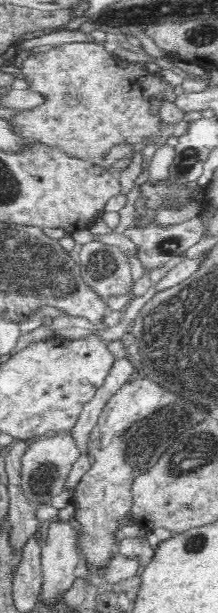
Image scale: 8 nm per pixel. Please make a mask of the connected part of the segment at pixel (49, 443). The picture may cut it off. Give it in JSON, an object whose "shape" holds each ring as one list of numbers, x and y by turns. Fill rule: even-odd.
{"shape":[[69,432,46,434,34,438,21,457,22,495,34,506,50,503,50,499,57,497,63,491,72,464,77,459,78,448]]}

